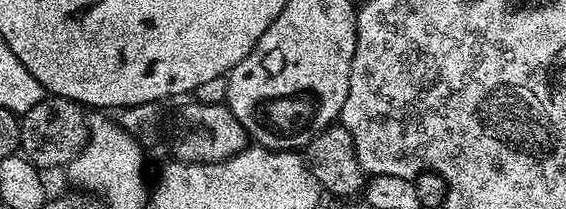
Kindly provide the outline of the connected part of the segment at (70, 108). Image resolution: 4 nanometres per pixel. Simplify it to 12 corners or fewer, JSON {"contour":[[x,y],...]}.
{"contour":[[46,96],[20,115],[20,153],[48,172],[89,143],[81,103]]}

